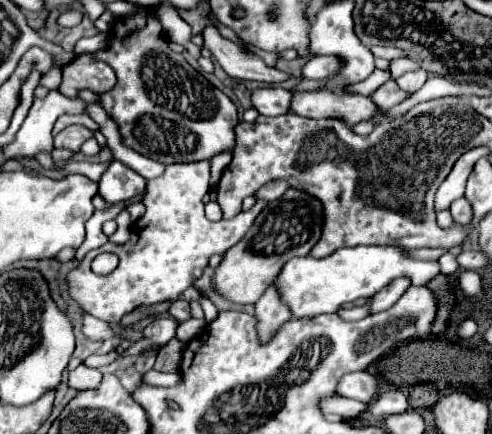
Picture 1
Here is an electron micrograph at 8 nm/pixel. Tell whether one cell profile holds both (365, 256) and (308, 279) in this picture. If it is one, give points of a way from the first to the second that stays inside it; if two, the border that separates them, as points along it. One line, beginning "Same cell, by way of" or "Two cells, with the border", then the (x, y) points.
Same cell, by way of (337, 269)

